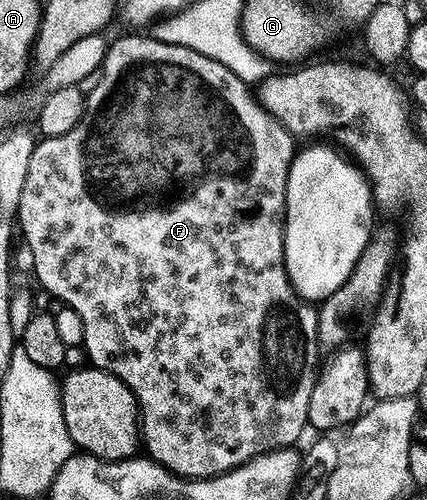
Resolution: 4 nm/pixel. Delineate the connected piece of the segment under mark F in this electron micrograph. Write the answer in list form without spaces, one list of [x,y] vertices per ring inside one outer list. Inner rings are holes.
[[[147,33],[131,34],[135,35],[123,35],[112,47],[110,44],[106,48],[103,65],[98,72],[100,81],[93,90],[86,92],[83,115],[77,121],[77,125],[73,125],[73,129],[69,129],[69,133],[43,137],[36,142],[33,157],[29,157],[29,173],[25,177],[25,189],[21,189],[17,227],[21,232],[21,239],[23,235],[28,249],[31,250],[31,267],[35,270],[40,285],[49,294],[56,295],[61,302],[68,303],[79,314],[79,319],[83,322],[81,346],[90,366],[118,375],[120,381],[135,394],[135,401],[141,412],[141,439],[145,444],[145,451],[147,447],[146,454],[155,462],[162,464],[163,467],[168,467],[175,474],[184,475],[187,479],[212,479],[214,475],[223,475],[226,471],[233,470],[234,467],[248,463],[250,459],[264,455],[266,451],[294,448],[295,442],[302,437],[303,430],[308,430],[309,427],[307,414],[309,413],[310,394],[313,393],[317,364],[321,359],[321,348],[317,337],[319,312],[308,300],[295,292],[295,286],[292,285],[291,279],[287,275],[287,266],[283,256],[283,225],[287,213],[287,178],[291,160],[295,158],[297,143],[293,136],[259,104],[256,92],[248,84],[243,83],[241,77],[236,73],[231,73],[219,61],[202,56],[201,53],[183,48],[181,45],[165,44],[163,41],[153,40]]]

